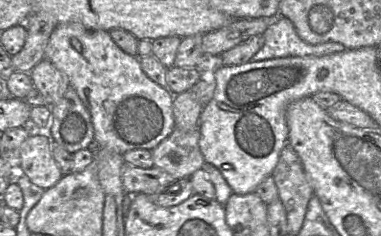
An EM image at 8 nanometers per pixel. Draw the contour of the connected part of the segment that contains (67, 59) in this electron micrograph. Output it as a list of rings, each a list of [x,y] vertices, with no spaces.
[[[59,23],[45,47],[45,59],[67,77],[69,85],[88,109],[96,147],[111,149],[121,155],[133,149],[152,150],[174,130],[174,94],[152,81],[141,69],[140,58],[124,52],[108,31],[87,29],[76,23]]]

